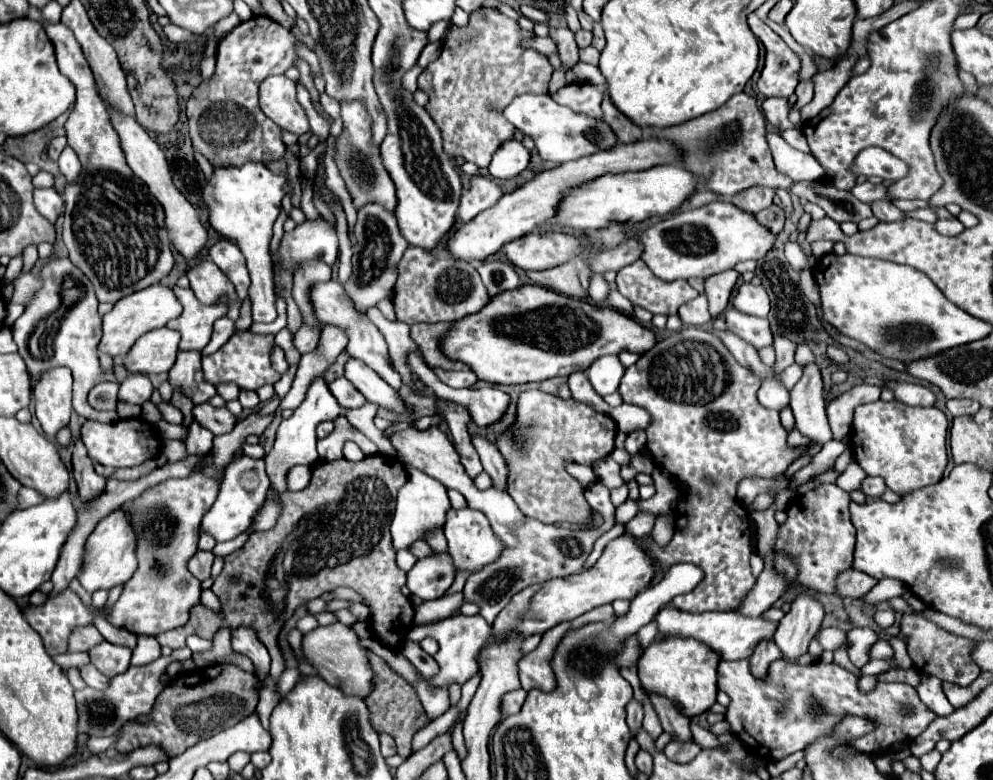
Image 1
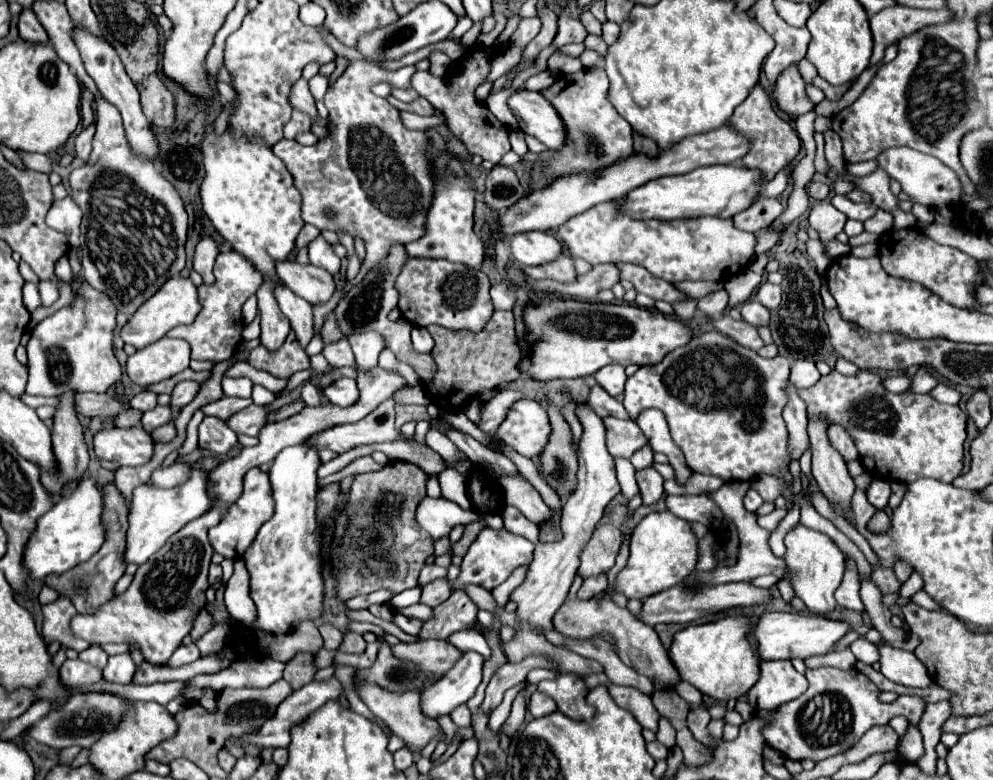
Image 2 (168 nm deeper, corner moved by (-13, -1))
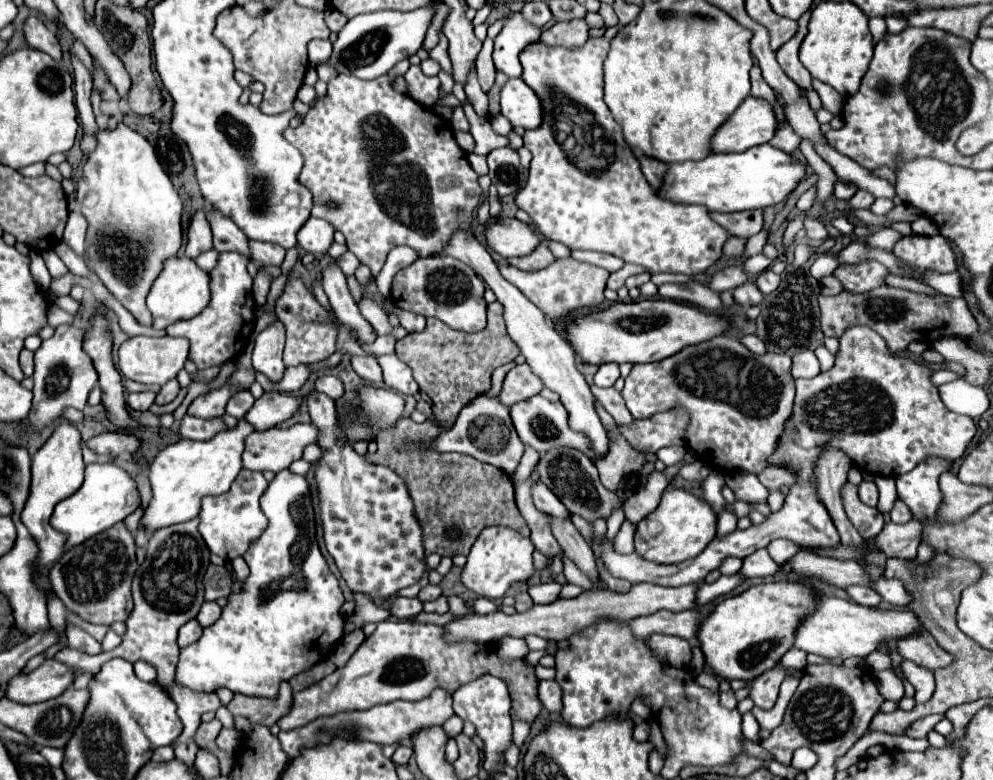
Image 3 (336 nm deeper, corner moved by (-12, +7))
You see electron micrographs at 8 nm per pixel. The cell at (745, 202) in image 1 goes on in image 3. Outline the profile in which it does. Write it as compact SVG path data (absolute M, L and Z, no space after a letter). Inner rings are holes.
M742 210L742 212L730 212L730 214L718 214L714 212L712 218L724 226L732 236L744 236L750 238L758 234L764 226L764 210Z

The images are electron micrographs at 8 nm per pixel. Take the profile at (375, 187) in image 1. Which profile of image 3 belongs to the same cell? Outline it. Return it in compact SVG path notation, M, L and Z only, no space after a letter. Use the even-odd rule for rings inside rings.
M402 60L374 80L338 74L328 82L328 94L310 106L304 122L298 128L286 128L282 134L304 156L300 182L314 196L312 216L328 220L346 236L348 250L372 270L372 278L376 278L394 246L412 246L422 258L438 254L456 228L470 228L472 210L480 204L482 196L478 174L468 164L466 152L456 144L450 122L390 86L408 68L410 62ZM328 200L334 200L338 208L326 210L324 202Z

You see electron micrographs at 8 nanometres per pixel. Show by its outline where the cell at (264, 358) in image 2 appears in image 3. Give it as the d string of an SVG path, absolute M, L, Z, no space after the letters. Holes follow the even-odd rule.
M290 280L276 300L275 314L286 326L286 348L284 348L284 364L298 366L326 360L336 352L336 324L330 314L316 302L316 298L304 288L302 280Z

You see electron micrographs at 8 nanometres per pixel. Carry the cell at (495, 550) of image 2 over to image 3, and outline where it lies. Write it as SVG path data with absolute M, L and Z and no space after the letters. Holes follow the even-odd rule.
M504 526L484 528L468 554L468 562L460 574L460 582L476 596L498 600L506 594L506 590L514 582L524 582L532 578L534 574L532 552L534 552L532 540L518 534L516 530Z

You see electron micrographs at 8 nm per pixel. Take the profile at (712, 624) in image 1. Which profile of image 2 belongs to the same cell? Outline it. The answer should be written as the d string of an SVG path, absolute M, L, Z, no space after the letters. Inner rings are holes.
M769 612L763 614L755 628L753 638L757 640L757 648L763 660L793 660L793 658L811 658L825 656L835 650L835 644L851 630L849 622L831 620L821 614L803 614L803 612Z

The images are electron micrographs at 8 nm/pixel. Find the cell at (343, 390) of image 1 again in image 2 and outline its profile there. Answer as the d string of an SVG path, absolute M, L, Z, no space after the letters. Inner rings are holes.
M351 378L335 380L333 384L323 388L323 394L335 406L351 406L355 404L355 400L359 400L359 388Z

